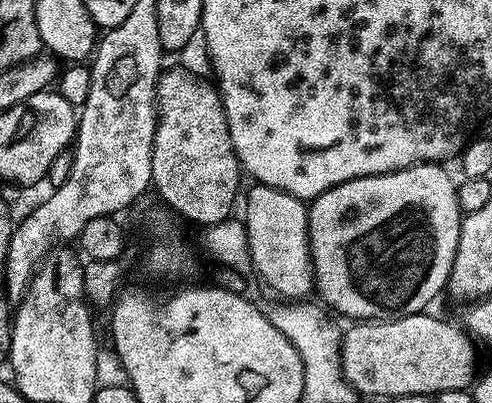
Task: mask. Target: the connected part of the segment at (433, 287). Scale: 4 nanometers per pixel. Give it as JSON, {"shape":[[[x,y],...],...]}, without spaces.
{"shape":[[[423,162],[417,166],[411,166],[405,170],[395,170],[389,174],[379,174],[378,176],[366,176],[365,178],[355,178],[350,180],[346,184],[338,184],[334,188],[330,188],[326,192],[322,192],[317,198],[311,199],[310,205],[308,206],[308,247],[312,249],[312,273],[314,275],[314,290],[318,295],[320,293],[319,301],[323,303],[329,311],[337,310],[344,318],[352,318],[348,320],[355,320],[356,322],[374,322],[377,320],[383,320],[385,318],[401,318],[407,314],[418,314],[421,313],[425,308],[431,307],[428,306],[432,301],[435,300],[439,294],[442,294],[442,291],[447,287],[448,277],[452,271],[452,265],[454,264],[454,252],[458,252],[458,236],[460,235],[460,220],[462,217],[462,211],[460,205],[458,204],[458,198],[456,196],[456,187],[457,185],[452,182],[450,175],[444,171],[445,167],[443,165],[437,164],[435,162]]]}

